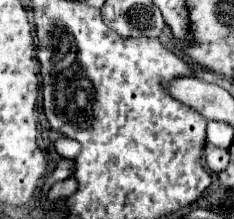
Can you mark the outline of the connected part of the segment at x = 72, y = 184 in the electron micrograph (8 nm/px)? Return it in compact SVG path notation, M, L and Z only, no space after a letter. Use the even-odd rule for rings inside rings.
M66 178L66 180L62 180L50 188L50 196L52 198L68 198L74 190L76 190L76 180Z

